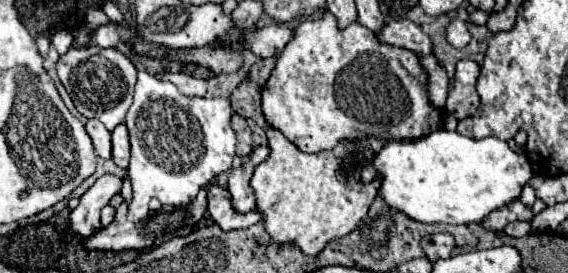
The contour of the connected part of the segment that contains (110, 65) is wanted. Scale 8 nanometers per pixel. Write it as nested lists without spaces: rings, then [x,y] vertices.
[[[72,45],[64,55],[60,55],[56,63],[56,73],[72,97],[78,113],[86,119],[98,119],[112,131],[116,125],[124,123],[126,111],[132,105],[132,93],[136,85],[136,67],[130,59],[126,59],[120,51],[108,49],[104,59],[104,49],[98,45],[78,47]]]

